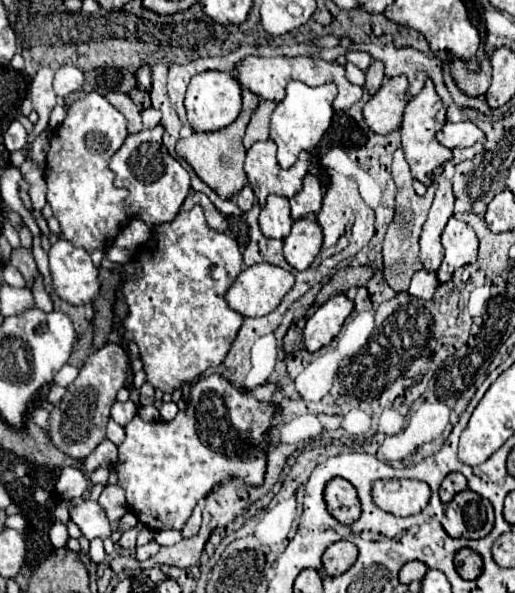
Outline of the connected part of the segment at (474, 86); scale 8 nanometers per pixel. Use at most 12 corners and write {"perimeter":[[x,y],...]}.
{"perimeter":[[478,50],[478,74],[452,60],[450,74],[466,96],[482,96],[492,78],[490,56]]}

